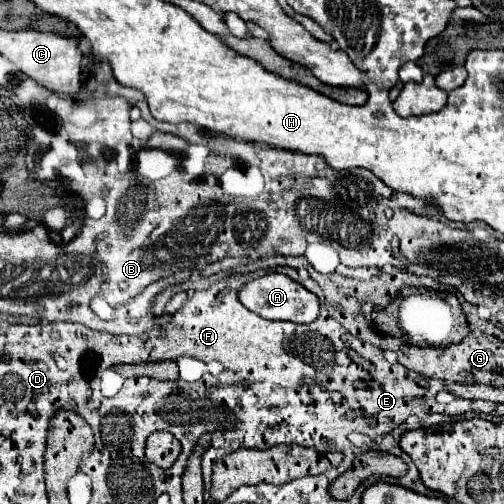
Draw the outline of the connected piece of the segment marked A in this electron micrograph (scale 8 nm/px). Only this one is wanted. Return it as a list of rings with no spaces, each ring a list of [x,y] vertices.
[[[276,272],[248,282],[240,290],[240,302],[248,310],[256,312],[258,316],[262,316],[266,320],[288,320],[294,324],[310,324],[320,316],[320,298],[316,294],[312,294],[310,290],[306,290],[296,280],[292,280],[284,274],[276,274]]]

